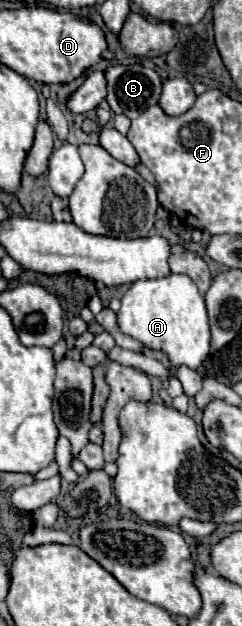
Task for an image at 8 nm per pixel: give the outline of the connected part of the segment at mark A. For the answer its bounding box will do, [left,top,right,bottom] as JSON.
[118,274,211,368]

